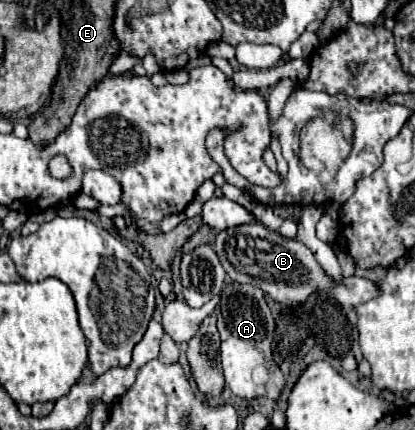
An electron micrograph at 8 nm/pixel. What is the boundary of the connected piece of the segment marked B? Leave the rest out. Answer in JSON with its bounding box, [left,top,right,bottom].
[213,221,381,307]

